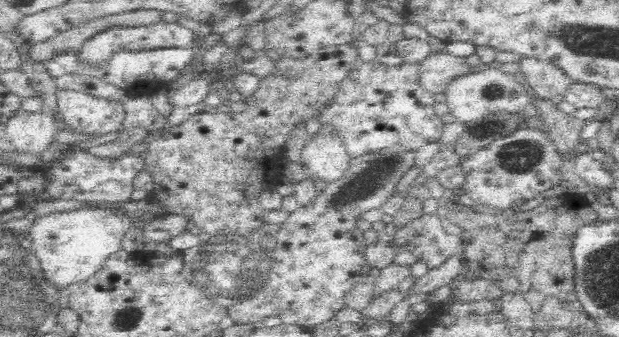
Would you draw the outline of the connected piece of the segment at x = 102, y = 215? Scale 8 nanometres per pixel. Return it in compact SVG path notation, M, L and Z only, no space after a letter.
M81 209L55 212L37 218L29 234L33 240L33 254L39 259L43 278L55 291L85 282L112 252L121 249L121 240L132 227L131 217L113 213L109 209Z

